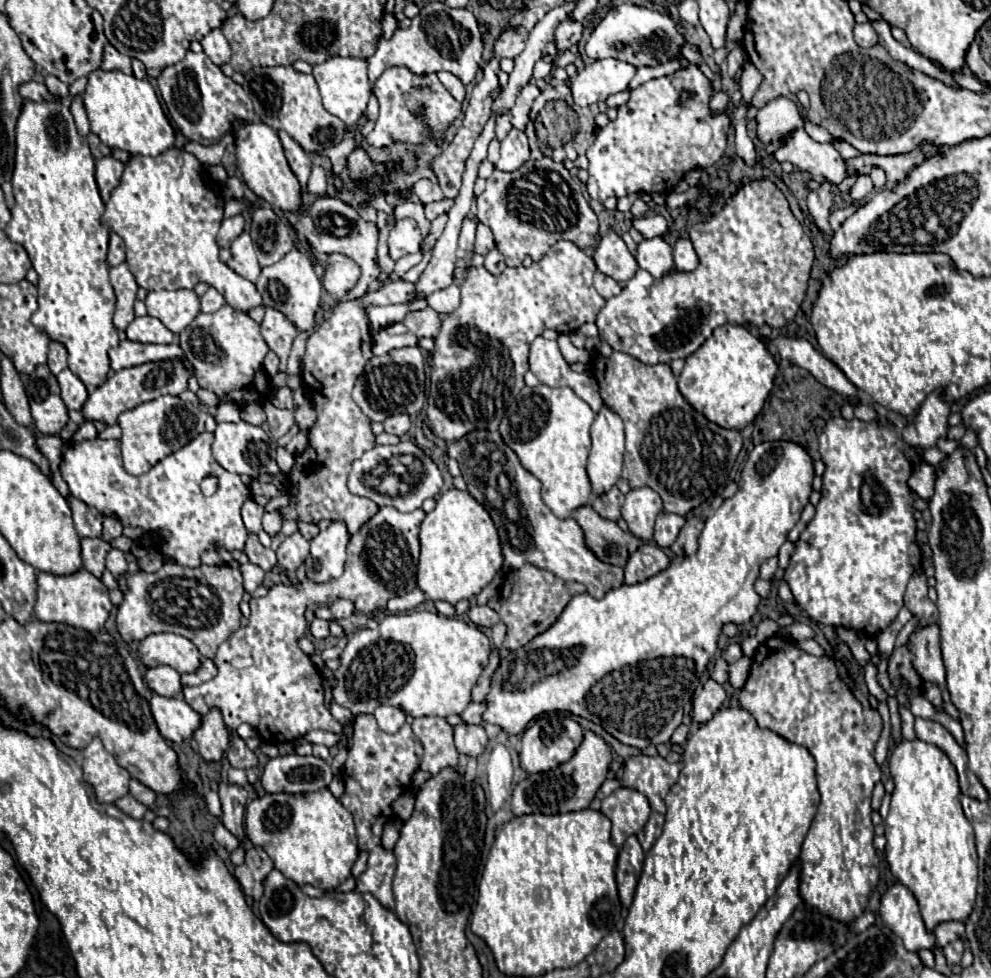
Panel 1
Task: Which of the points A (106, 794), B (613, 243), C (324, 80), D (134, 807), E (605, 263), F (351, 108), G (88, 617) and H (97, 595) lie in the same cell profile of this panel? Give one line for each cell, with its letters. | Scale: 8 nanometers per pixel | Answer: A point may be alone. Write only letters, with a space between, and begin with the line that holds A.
A
B E
C F
D
G H

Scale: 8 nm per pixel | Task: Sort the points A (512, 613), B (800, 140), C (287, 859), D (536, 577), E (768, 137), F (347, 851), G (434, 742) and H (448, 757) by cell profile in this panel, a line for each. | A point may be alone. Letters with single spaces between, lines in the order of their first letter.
A D
B
C F
E
G H

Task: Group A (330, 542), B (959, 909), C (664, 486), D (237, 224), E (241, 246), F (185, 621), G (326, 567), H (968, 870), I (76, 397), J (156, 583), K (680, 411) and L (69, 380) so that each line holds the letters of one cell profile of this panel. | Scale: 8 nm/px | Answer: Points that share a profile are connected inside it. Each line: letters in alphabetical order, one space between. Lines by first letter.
A G
B H
C K
D
E
F J
I L

